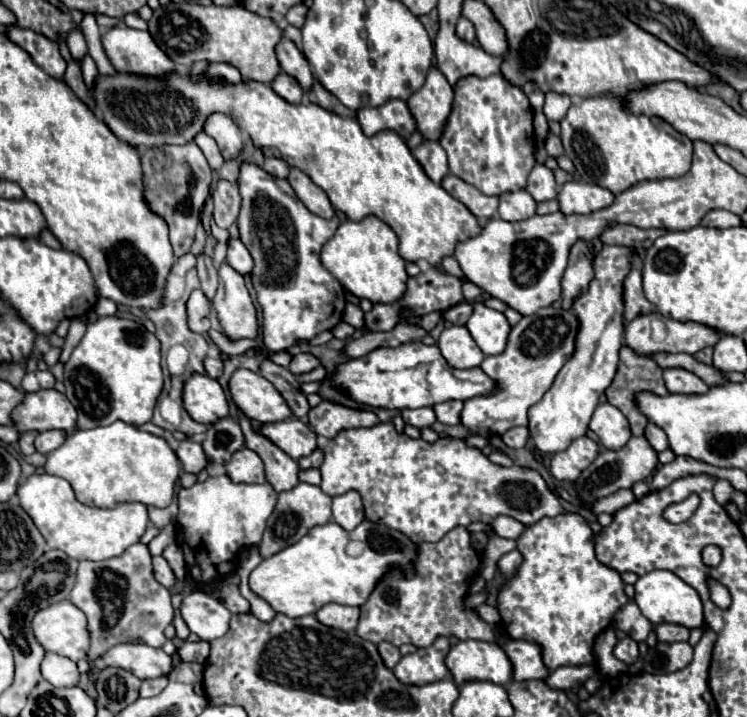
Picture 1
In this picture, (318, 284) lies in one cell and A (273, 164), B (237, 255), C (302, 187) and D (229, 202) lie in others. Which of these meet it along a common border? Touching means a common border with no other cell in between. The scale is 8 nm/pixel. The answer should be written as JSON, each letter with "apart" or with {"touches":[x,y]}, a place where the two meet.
{"A":{"touches":[272,175]},"B":{"touches":[249,253]},"C":{"touches":[304,204]},"D":{"touches":[240,203]}}

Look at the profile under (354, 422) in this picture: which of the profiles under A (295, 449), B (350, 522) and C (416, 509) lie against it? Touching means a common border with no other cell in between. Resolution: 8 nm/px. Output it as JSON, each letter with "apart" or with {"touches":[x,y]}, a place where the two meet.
{"A":{"touches":[313,430]},"B":"apart","C":{"touches":[352,428]}}

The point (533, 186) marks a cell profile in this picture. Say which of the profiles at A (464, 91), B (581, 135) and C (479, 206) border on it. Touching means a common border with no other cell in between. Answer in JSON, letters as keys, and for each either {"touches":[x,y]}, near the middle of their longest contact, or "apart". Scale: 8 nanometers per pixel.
{"A":{"touches":[528,175]},"B":"apart","C":"apart"}

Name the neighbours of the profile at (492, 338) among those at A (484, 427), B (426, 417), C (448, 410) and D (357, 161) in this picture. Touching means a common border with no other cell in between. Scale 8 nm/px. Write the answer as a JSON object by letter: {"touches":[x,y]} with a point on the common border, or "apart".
{"A":{"touches":[504,347]},"B":"apart","C":"apart","D":{"touches":[444,257]}}

